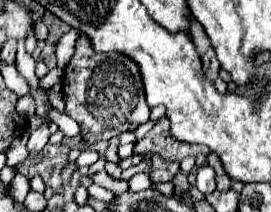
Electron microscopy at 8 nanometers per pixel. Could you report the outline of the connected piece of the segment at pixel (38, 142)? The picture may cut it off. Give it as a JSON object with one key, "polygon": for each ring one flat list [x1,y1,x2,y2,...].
{"polygon":[[40,127,40,129,32,131,32,133,30,133,30,141,28,141,28,151,34,153,34,155,42,153,42,149,44,149,46,143,48,143,48,137,50,137,50,133,48,133,46,127]]}

